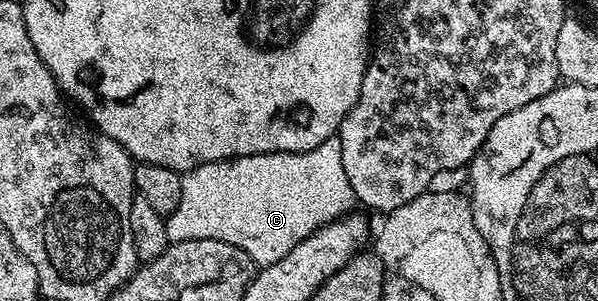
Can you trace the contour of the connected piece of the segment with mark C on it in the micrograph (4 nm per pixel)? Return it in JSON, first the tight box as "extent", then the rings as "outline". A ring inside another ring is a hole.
{"extent":[165,137,355,268],"outline":[[[337,137],[323,141],[323,145],[303,153],[280,151],[270,155],[244,155],[242,159],[208,163],[184,172],[181,180],[183,197],[179,197],[179,209],[175,209],[175,213],[171,213],[165,220],[170,243],[196,239],[227,241],[227,245],[235,245],[247,252],[258,268],[287,257],[287,253],[291,253],[299,241],[311,237],[311,233],[352,212],[355,207],[353,190],[347,181],[347,173],[343,173],[343,153],[340,138]]]}

